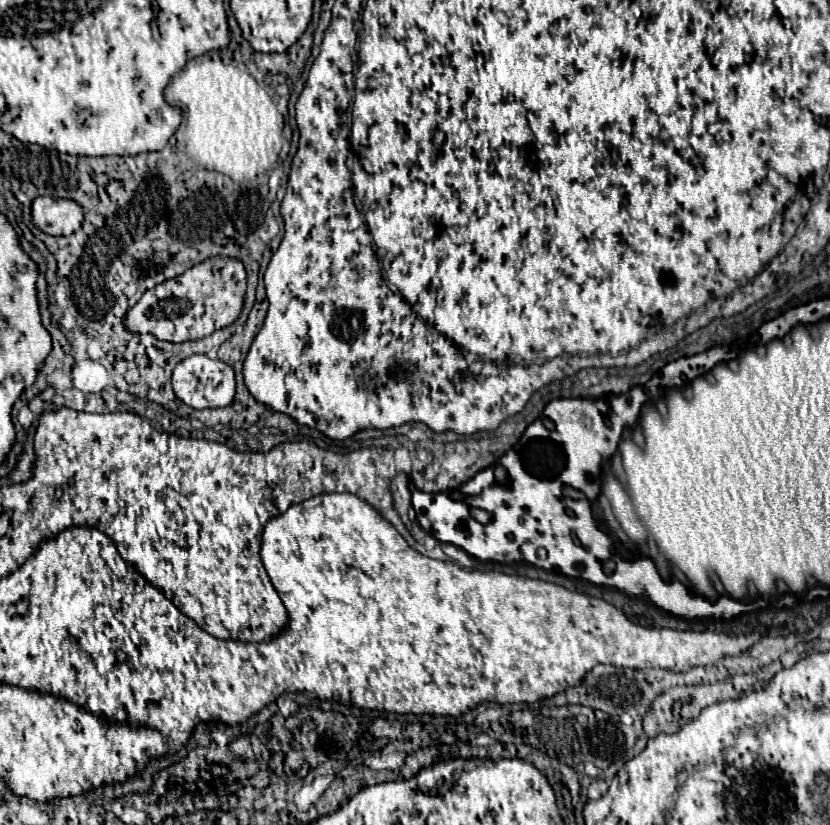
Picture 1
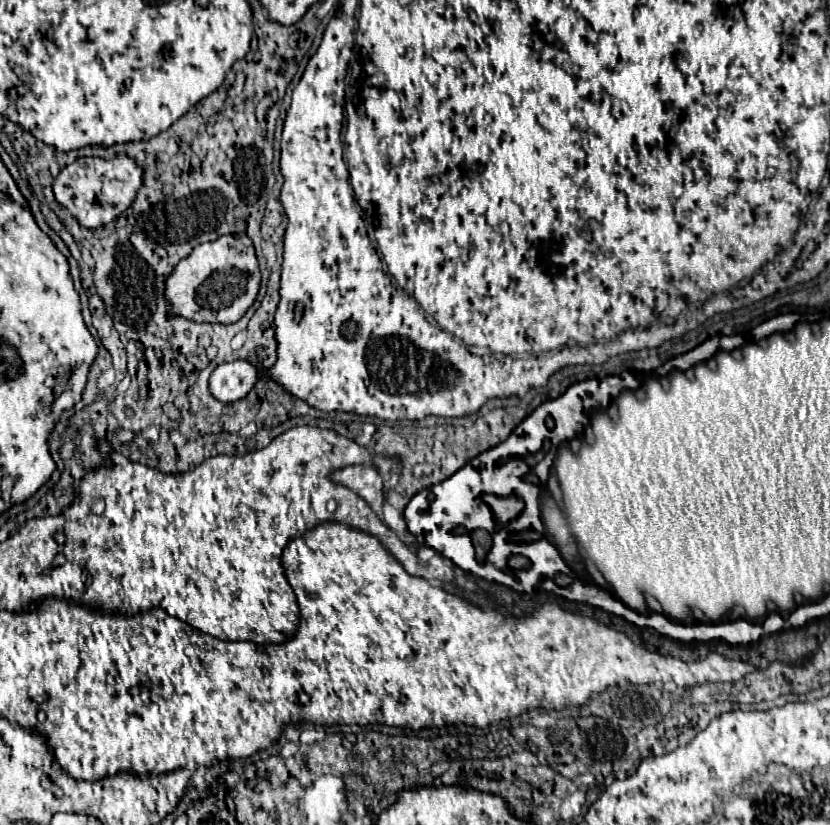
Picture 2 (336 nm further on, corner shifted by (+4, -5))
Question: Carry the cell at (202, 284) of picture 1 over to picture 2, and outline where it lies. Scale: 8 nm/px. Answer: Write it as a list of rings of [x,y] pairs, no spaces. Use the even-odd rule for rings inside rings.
[[[224,235],[212,243],[196,245],[192,249],[192,253],[188,257],[184,257],[184,261],[180,261],[180,265],[176,265],[176,269],[172,271],[172,275],[166,281],[164,297],[168,301],[170,317],[184,317],[184,319],[196,321],[196,323],[230,325],[230,323],[238,321],[246,313],[246,309],[254,303],[254,299],[258,295],[258,287],[260,287],[260,269],[258,269],[252,241],[246,235],[236,235],[236,237]]]

